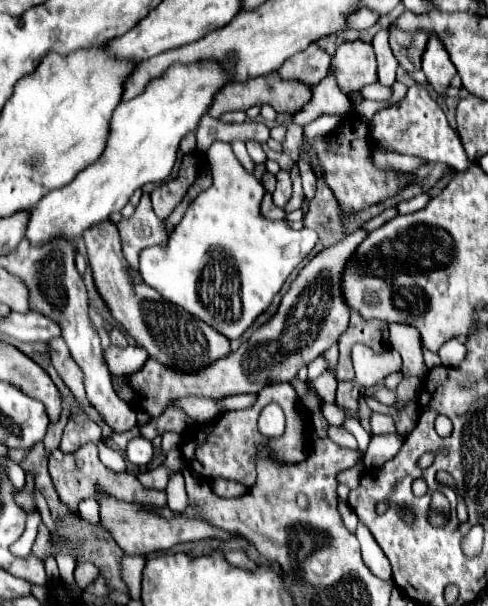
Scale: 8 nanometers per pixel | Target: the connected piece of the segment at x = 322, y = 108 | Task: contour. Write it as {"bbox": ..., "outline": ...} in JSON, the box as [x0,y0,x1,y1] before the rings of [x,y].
{"bbox":[292,71,348,127],"outline":[[[330,71],[328,77],[324,77],[316,89],[314,89],[314,97],[308,105],[304,105],[294,117],[292,121],[300,127],[306,127],[308,123],[312,123],[314,119],[322,117],[322,115],[340,115],[346,117],[348,115],[348,99],[346,95],[338,89],[334,73]]]}

